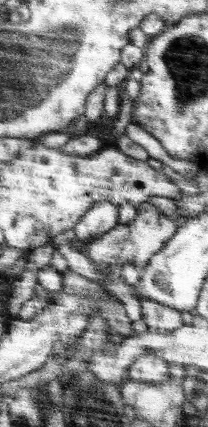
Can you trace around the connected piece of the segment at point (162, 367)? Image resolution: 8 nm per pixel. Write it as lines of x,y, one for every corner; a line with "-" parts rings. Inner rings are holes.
145,352
133,361
127,372
128,380
147,384
163,384
171,377
166,360
151,354
151,352

